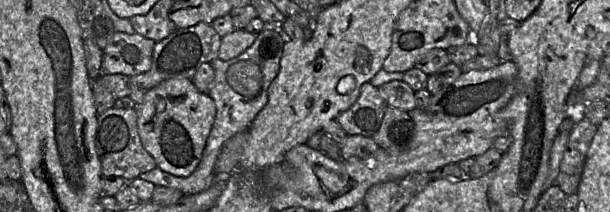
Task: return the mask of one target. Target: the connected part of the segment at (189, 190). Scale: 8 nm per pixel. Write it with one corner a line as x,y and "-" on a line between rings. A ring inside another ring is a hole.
263,29
257,34
253,44
237,57
227,61
217,57
210,61
215,77
207,94
215,103
216,114
199,165
188,177
177,177
156,167
142,173
139,178
155,186
179,190
184,196
208,189
216,180
215,162
223,144
235,134
247,131
255,116
266,105
268,87
279,71
283,45
284,40
278,32

